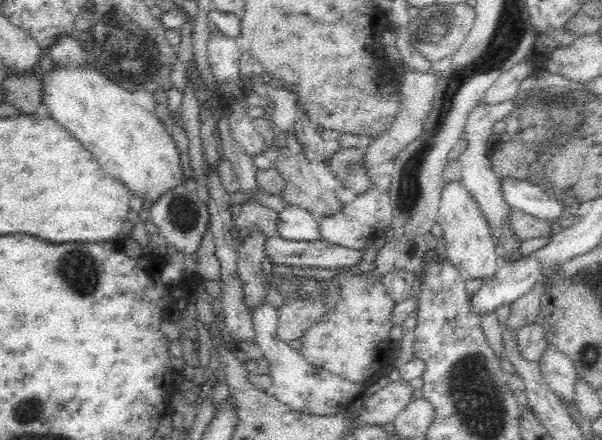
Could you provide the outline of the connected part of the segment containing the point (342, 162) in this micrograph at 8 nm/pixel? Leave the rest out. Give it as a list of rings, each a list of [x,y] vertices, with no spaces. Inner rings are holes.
[[[339,147],[323,162],[336,180],[357,195],[373,186],[373,172],[365,167],[365,152],[365,147]]]

